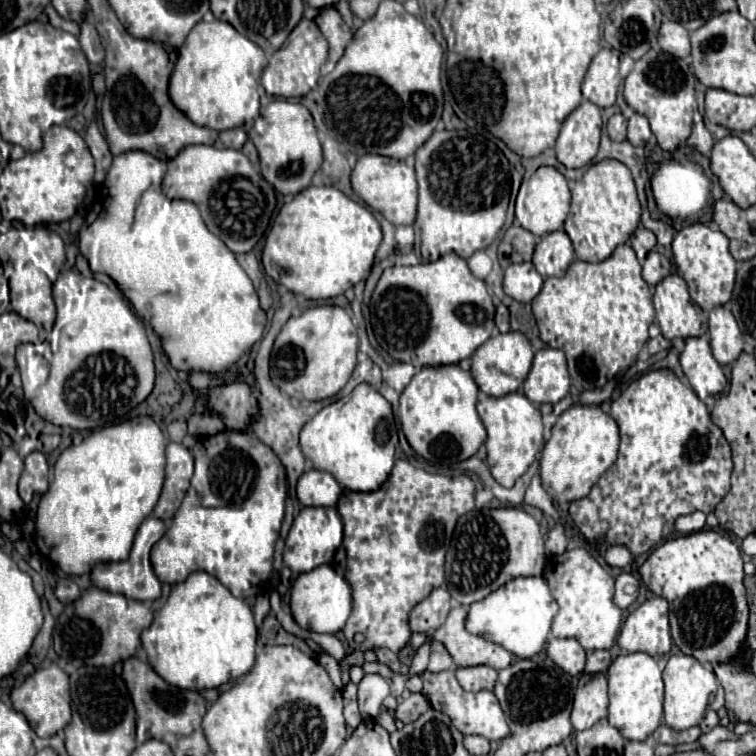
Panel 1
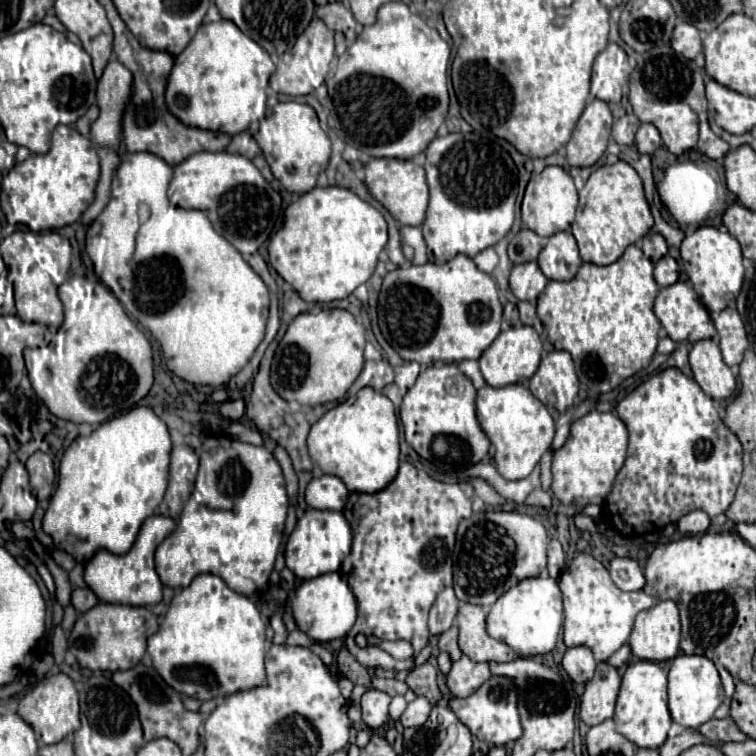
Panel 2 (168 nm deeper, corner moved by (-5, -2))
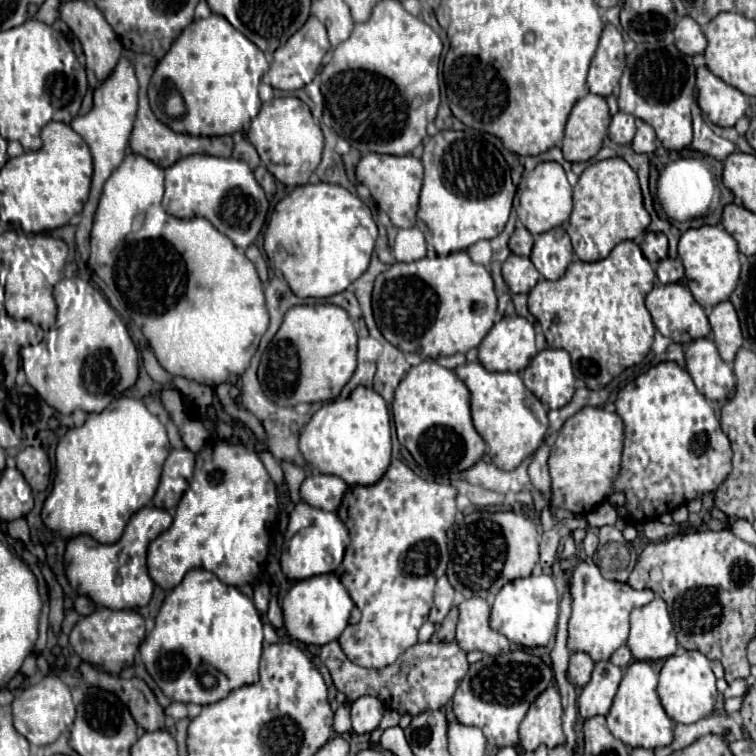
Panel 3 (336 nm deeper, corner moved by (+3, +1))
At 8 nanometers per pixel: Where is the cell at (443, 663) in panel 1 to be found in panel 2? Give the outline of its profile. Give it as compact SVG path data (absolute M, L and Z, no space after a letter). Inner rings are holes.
M454 624L452 628L448 628L448 632L442 632L442 634L440 634L438 650L440 650L440 652L448 652L452 662L460 660L462 652L460 652L460 648L458 648L458 628L456 628L456 624Z

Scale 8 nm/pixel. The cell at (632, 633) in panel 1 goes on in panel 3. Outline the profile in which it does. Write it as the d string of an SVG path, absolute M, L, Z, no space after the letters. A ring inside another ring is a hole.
M662 597L632 611L628 647L638 661L666 659L678 651L676 633Z

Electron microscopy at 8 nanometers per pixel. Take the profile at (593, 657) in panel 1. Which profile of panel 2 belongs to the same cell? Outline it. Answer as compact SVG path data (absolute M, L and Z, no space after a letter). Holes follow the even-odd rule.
M624 644L624 646L622 646L620 650L616 650L616 652L614 652L606 662L612 664L614 668L622 668L622 666L628 662L628 656L630 656L630 648Z

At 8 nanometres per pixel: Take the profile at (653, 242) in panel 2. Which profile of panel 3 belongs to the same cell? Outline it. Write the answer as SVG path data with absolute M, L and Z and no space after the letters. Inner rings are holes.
M648 231L644 235L644 241L640 243L640 249L646 255L646 259L656 267L662 259L668 257L668 239L664 233Z

